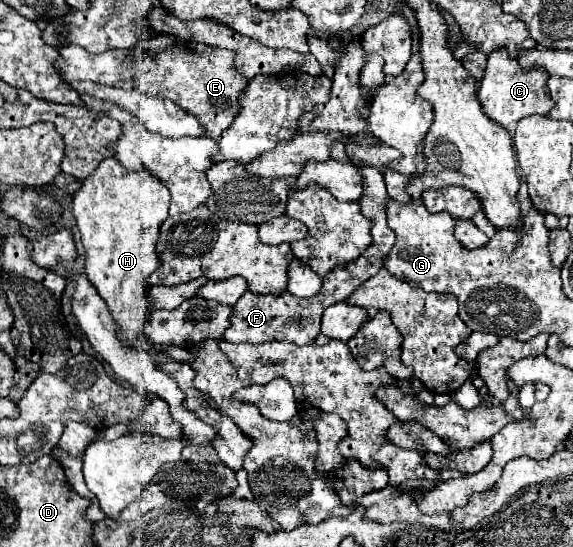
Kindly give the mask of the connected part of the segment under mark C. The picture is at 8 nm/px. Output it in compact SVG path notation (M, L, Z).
M495 51L487 59L487 69L481 79L481 89L477 91L479 103L483 111L503 127L509 123L517 123L527 115L547 115L549 109L553 107L553 101L549 99L547 91L547 79L549 73L545 73L545 69L535 67L533 71L521 71L519 63L511 59L505 51Z

